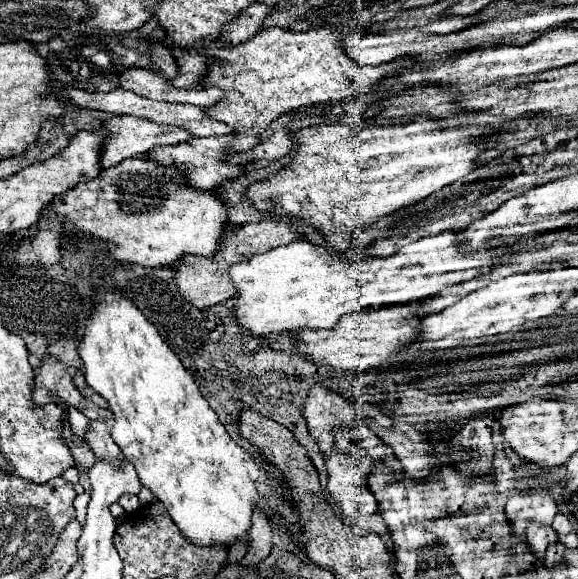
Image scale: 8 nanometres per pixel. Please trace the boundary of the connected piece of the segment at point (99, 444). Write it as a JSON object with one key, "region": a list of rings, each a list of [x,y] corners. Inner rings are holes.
{"region":[[[113,419],[91,421],[91,427],[87,431],[85,441],[97,459],[101,459],[101,457],[109,459],[109,463],[113,465],[113,461],[119,463],[125,459],[123,459],[123,453],[119,451],[119,445],[111,439],[111,427],[113,427]]]}

